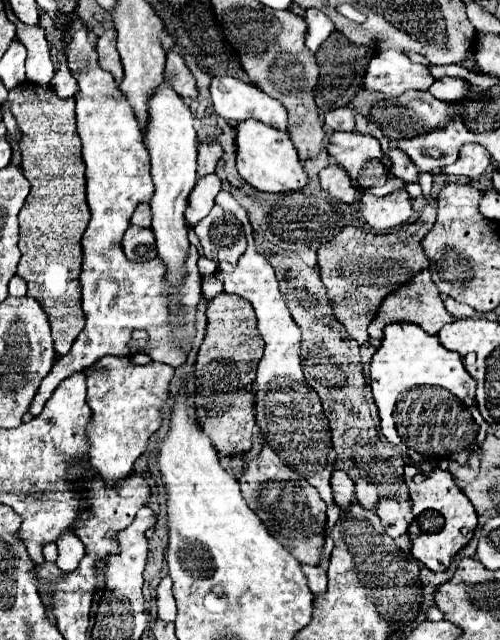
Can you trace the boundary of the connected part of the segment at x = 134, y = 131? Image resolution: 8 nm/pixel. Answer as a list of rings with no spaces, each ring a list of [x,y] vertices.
[[[89,28],[69,32],[69,42],[65,46],[67,64],[71,74],[79,84],[77,100],[77,132],[83,142],[83,160],[87,164],[87,202],[91,208],[91,222],[83,234],[83,312],[87,324],[83,332],[73,342],[73,348],[67,356],[59,358],[47,378],[41,382],[29,412],[39,416],[45,402],[51,398],[55,388],[75,372],[85,370],[99,358],[107,354],[127,356],[133,330],[145,330],[149,334],[149,344],[145,354],[155,362],[169,364],[179,368],[185,364],[187,354],[191,352],[195,338],[195,310],[201,300],[201,276],[198,269],[199,254],[195,246],[190,245],[185,264],[186,275],[175,292],[177,302],[185,310],[185,322],[173,326],[169,318],[169,284],[163,279],[165,266],[159,257],[148,262],[131,262],[121,247],[121,238],[129,226],[131,214],[143,202],[149,202],[153,196],[153,180],[149,174],[149,156],[137,118],[127,98],[119,92],[113,74],[101,70],[97,62],[95,44],[89,38]]]

